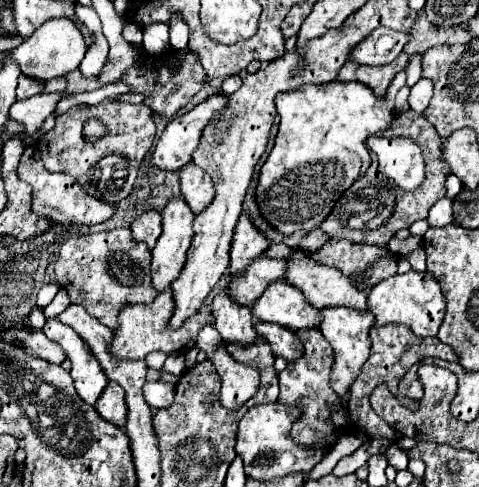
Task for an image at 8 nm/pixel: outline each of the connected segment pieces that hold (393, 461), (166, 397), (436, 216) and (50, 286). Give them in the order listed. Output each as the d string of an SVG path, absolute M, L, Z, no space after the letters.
M392 443L384 455L386 456L388 464L392 465L397 470L403 470L408 467L409 458L407 452L402 451L396 443Z
M146 381L142 391L148 405L156 409L168 409L174 401L174 385L166 381Z
M444 197L442 201L438 201L428 215L428 223L430 225L448 225L454 221L454 211L452 211L452 199Z
M46 283L46 285L42 285L40 291L38 291L38 297L36 297L36 305L44 309L44 307L54 299L54 295L56 295L58 291L60 291L60 285L56 285L56 283Z

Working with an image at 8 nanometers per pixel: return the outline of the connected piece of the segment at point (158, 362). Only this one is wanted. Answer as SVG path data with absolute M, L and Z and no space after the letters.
M155 351L147 355L145 361L149 368L156 370L162 370L163 364L169 354L166 354L162 351Z

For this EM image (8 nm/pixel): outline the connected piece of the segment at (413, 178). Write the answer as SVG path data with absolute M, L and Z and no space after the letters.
M370 137L366 141L378 155L378 171L392 177L402 189L412 191L424 177L424 157L420 145L408 137Z

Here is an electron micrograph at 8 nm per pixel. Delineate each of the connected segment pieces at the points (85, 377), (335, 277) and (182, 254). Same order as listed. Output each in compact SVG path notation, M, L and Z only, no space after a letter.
M48 319L42 331L48 339L56 341L68 353L68 359L72 361L70 375L74 379L76 391L88 405L94 405L108 385L108 377L102 371L92 349L74 333L74 329L62 325L58 319Z
M296 251L288 259L286 281L292 283L294 287L298 287L316 309L326 309L326 307L350 307L350 309L360 309L360 311L368 309L366 307L366 293L360 293L360 289L356 289L356 285L344 273L340 273L340 269L314 263L310 259L310 253Z
M172 199L162 213L162 235L152 249L152 285L164 291L176 281L192 241L194 213L182 199Z

